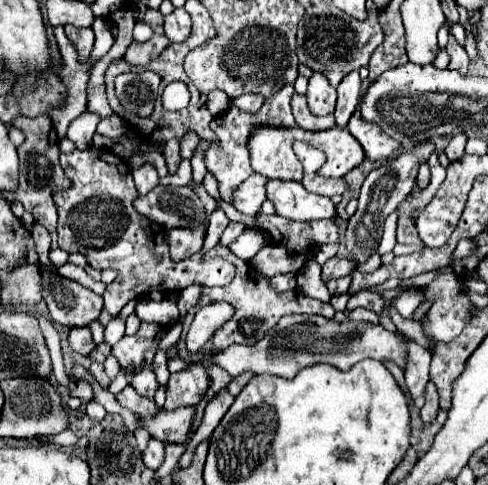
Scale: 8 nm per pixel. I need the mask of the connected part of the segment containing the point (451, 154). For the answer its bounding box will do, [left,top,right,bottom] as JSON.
[445,134,467,162]

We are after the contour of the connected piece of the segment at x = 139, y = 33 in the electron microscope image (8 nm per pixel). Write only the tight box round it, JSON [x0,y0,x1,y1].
[133,22,153,42]

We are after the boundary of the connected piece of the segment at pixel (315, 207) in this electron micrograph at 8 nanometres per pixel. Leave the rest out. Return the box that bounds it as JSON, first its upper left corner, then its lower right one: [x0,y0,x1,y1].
[267,182,337,220]

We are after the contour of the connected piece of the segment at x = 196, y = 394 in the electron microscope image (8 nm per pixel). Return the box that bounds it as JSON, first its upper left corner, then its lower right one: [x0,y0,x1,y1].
[165,364,207,410]

